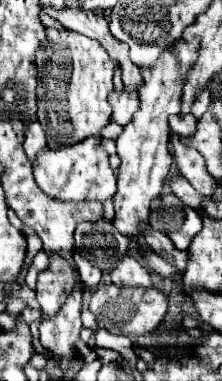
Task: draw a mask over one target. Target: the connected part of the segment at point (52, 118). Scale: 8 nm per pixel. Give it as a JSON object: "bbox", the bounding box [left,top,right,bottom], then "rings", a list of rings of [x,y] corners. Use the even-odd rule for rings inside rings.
{"bbox":[37,29,115,141],"rings":[[[47,29],[47,43],[43,45],[41,51],[37,51],[37,93],[57,93],[55,99],[37,99],[37,117],[39,123],[43,125],[45,133],[49,137],[63,137],[59,133],[63,127],[71,133],[65,133],[63,139],[67,141],[83,141],[91,135],[99,135],[101,129],[111,121],[111,105],[107,101],[109,93],[113,91],[113,71],[115,71],[115,61],[107,55],[107,51],[101,47],[99,41],[89,39],[81,33],[69,31],[69,29]]]}

